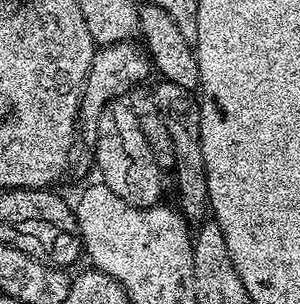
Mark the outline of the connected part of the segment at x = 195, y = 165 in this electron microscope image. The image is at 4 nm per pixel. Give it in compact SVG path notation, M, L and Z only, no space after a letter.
M166 79L152 88L154 102L158 102L158 111L174 145L174 166L171 175L176 175L176 200L178 211L184 215L189 225L199 226L204 223L210 212L208 202L208 179L206 162L202 158L202 130L200 129L200 101L197 93L186 86L178 86Z

